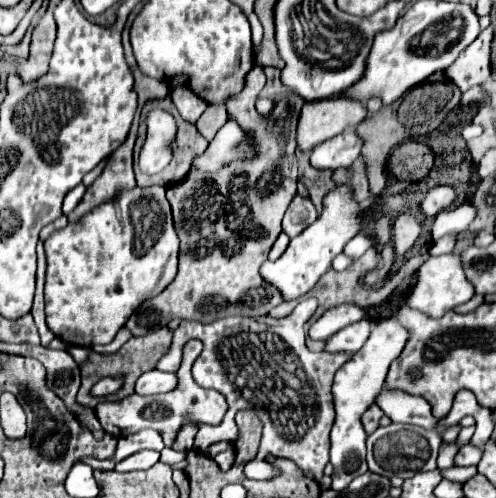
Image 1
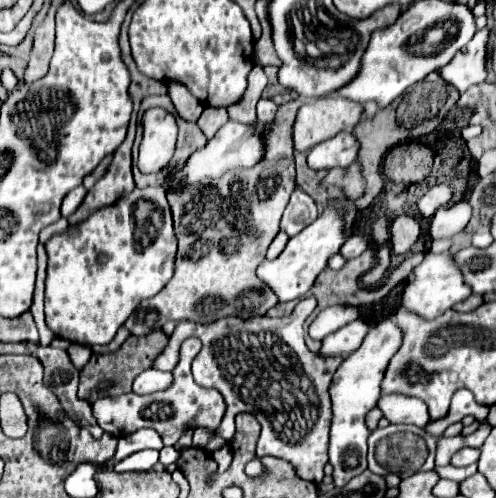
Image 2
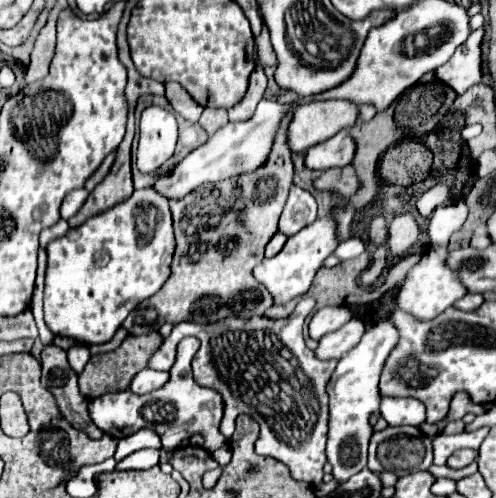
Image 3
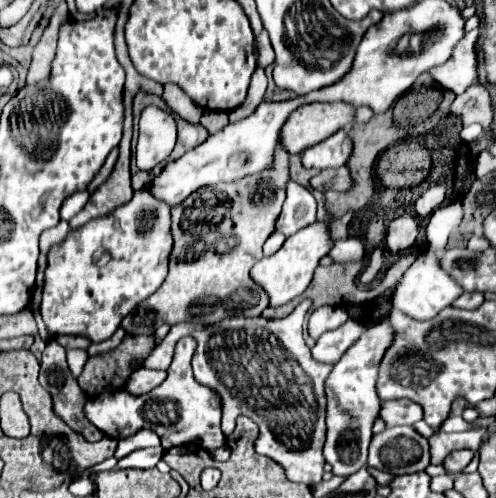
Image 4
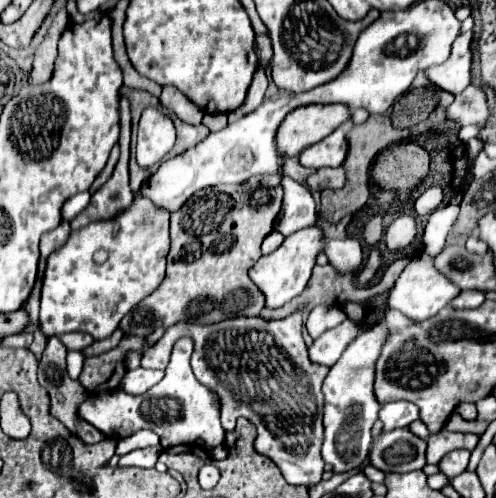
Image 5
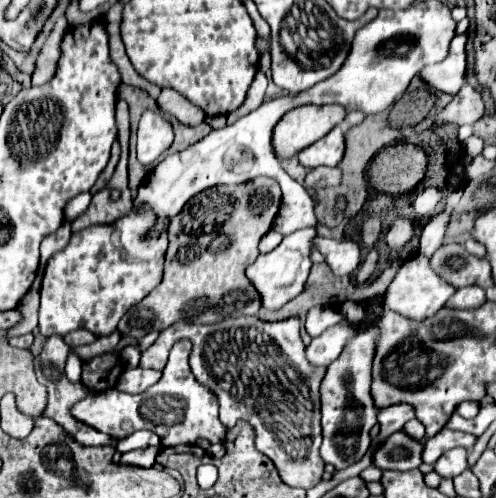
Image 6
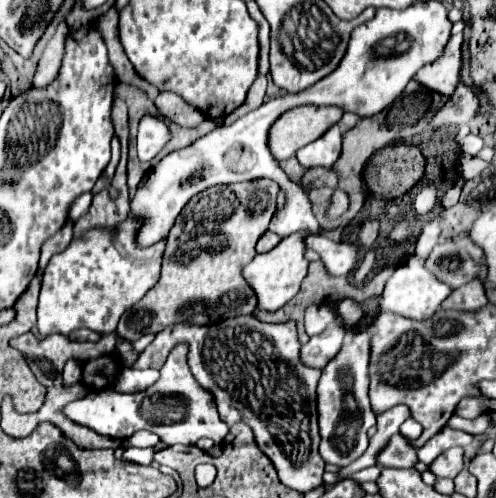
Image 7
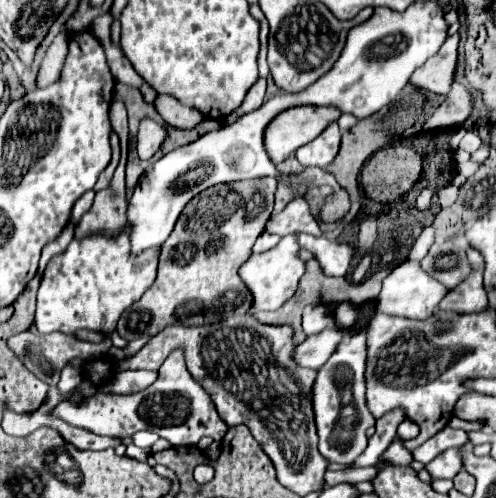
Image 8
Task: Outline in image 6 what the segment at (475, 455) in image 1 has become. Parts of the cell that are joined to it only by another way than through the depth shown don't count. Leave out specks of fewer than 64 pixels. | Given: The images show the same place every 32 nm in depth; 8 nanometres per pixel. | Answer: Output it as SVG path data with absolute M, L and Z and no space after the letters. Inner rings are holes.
M452 448L436 460L434 472L440 474L442 478L454 478L462 470L466 470L466 466L468 466L466 456L468 456L468 452L464 448Z

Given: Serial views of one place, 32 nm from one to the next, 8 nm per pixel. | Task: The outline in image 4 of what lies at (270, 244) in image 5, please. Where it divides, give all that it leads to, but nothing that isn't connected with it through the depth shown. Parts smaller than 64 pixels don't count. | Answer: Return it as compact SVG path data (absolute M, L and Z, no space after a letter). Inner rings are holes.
M274 232L274 234L264 242L264 256L274 254L274 252L284 244L284 240L286 240L286 236L282 236L280 232Z

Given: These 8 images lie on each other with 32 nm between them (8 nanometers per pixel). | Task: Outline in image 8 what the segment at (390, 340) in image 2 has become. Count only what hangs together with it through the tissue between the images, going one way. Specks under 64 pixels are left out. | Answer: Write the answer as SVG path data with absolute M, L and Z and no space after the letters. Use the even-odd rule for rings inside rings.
M346 332L336 352L326 360L326 364L316 374L316 384L312 386L312 408L318 430L318 450L330 462L352 464L366 448L366 430L374 426L374 418L366 408L364 400L364 366L366 366L366 334Z

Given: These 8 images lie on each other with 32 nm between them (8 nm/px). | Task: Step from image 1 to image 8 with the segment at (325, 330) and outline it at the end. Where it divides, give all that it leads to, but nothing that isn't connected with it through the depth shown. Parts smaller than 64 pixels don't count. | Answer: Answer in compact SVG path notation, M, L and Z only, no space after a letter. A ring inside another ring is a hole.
M320 304L320 306L306 306L304 308L304 316L302 316L304 334L310 336L310 334L322 332L332 320L334 320L334 314L332 314L332 310L328 306L324 306L324 304Z

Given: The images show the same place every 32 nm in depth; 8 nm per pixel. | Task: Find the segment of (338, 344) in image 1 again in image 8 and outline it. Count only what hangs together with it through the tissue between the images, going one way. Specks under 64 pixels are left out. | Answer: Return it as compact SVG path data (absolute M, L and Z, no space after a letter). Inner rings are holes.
M330 326L318 334L312 334L304 342L296 344L292 360L296 360L296 364L304 368L318 370L330 358L340 338L342 338L342 332L336 326Z

